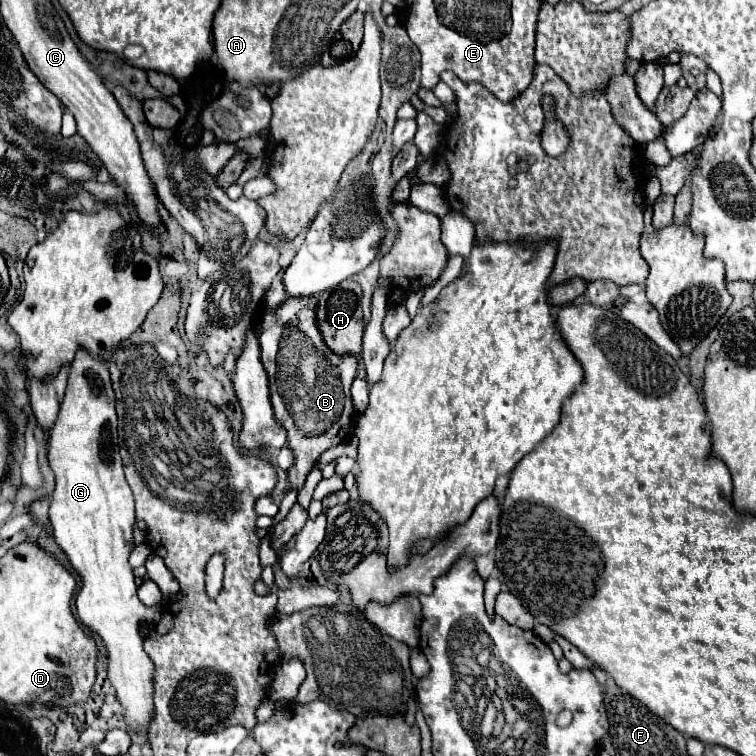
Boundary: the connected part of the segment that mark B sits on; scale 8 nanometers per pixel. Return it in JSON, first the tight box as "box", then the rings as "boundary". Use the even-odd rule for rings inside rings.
{"box":[258,298,358,492],"boundary":[[[288,298],[282,304],[282,308],[278,308],[276,312],[264,312],[262,324],[260,324],[258,340],[262,350],[262,364],[270,380],[270,400],[274,408],[274,418],[288,432],[288,448],[294,454],[294,464],[288,470],[288,486],[284,492],[290,492],[290,490],[300,492],[318,456],[324,450],[348,440],[348,436],[352,436],[350,426],[356,422],[350,386],[356,378],[358,362],[356,358],[350,358],[350,356],[334,356],[330,354],[330,350],[326,350],[326,346],[322,346],[322,338],[318,338],[318,328],[314,326],[314,304],[316,300],[308,300],[308,298]]]}

